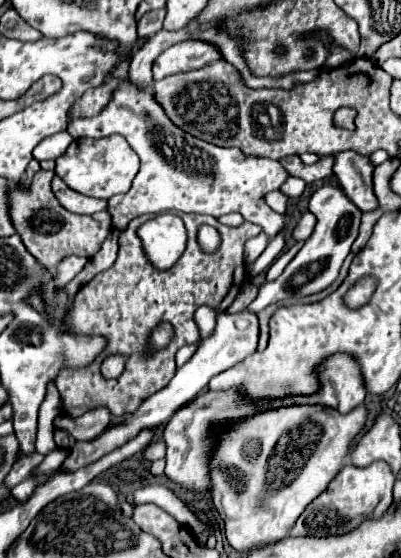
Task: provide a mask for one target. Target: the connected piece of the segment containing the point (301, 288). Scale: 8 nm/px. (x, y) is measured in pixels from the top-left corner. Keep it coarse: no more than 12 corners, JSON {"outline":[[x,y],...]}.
{"outline":[[318,188],[312,236],[248,310],[318,294],[338,278],[362,212]]}

